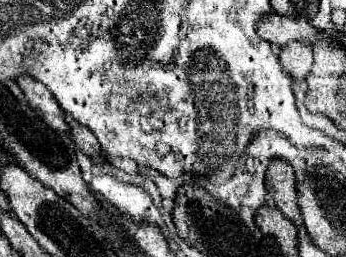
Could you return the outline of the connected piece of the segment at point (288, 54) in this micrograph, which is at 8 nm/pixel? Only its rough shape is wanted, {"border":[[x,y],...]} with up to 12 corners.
{"border":[[288,44],[280,52],[282,68],[306,80],[312,68],[312,48]]}

